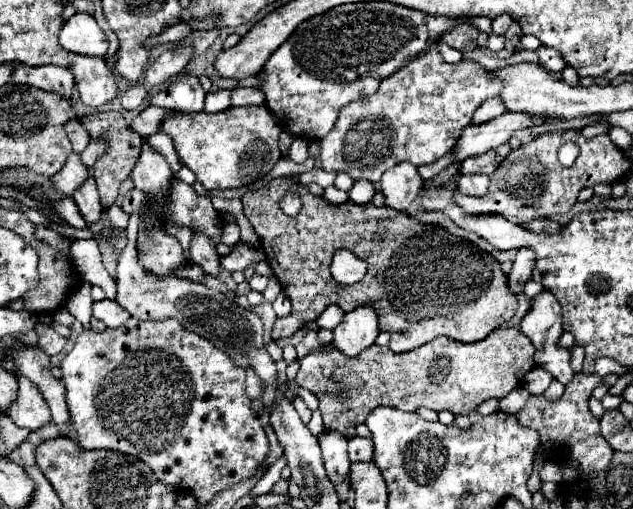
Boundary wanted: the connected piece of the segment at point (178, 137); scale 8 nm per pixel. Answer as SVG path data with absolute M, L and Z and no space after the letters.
M229 107L221 113L179 113L163 123L163 133L173 139L177 157L189 167L205 189L233 189L265 177L281 157L277 147L279 123L265 107Z

